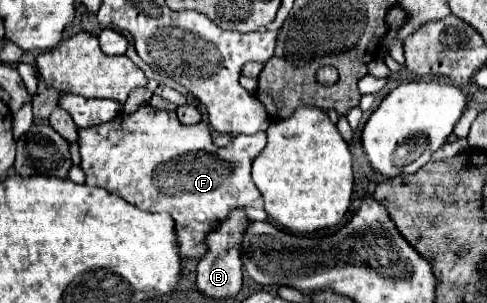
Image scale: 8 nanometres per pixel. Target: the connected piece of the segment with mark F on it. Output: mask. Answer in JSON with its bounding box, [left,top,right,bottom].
[79,104,265,258]

